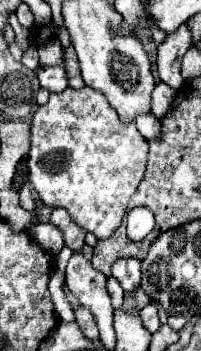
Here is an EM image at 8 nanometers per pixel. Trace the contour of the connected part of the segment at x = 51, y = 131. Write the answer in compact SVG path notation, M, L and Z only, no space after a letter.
M67 87L63 93L51 93L47 105L39 107L33 117L31 137L31 151L27 157L29 179L41 201L49 207L67 209L69 215L97 239L109 239L121 225L125 207L137 191L147 165L149 143L141 137L141 133L137 133L137 127L133 123L123 125L101 91L91 87Z

